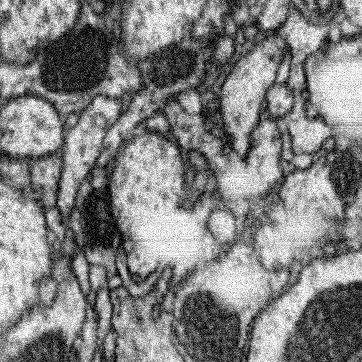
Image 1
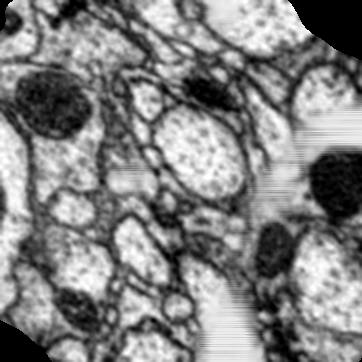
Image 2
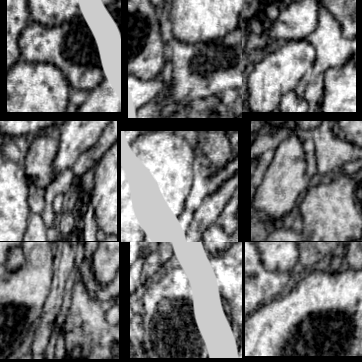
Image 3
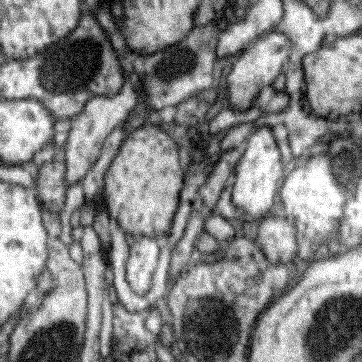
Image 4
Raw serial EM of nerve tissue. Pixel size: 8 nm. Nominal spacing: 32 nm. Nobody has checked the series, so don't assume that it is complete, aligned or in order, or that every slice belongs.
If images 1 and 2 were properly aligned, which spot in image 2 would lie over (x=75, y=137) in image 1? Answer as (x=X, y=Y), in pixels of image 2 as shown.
(x=284, y=131)

